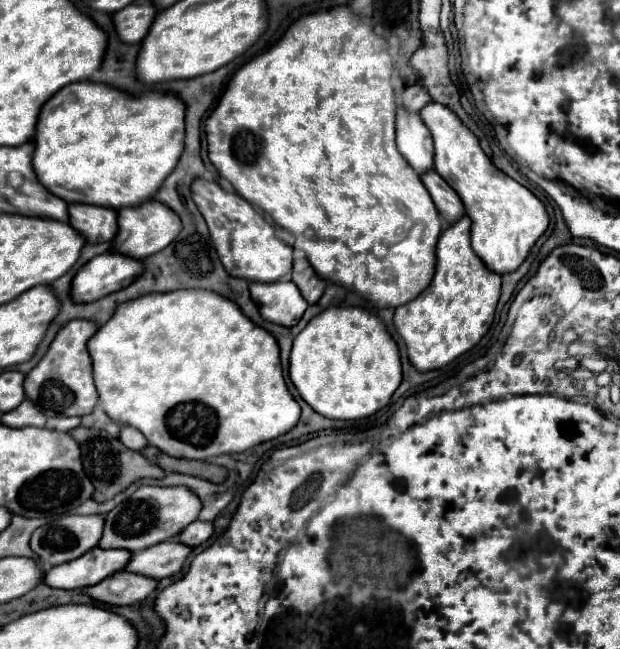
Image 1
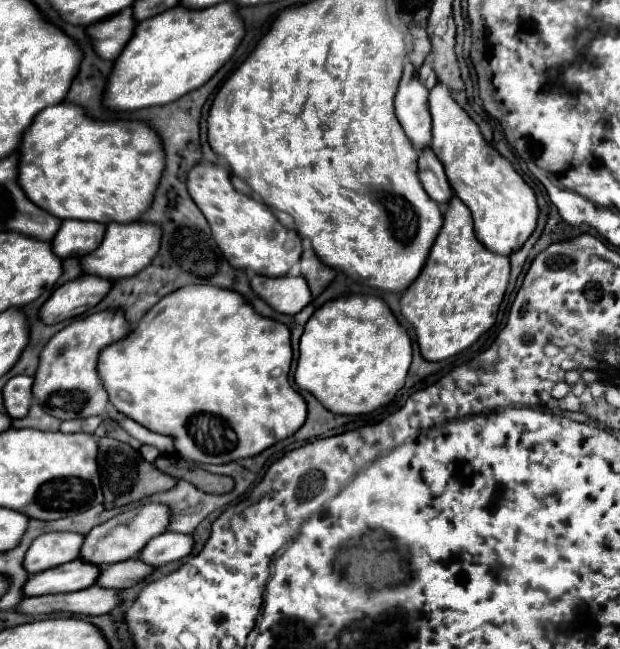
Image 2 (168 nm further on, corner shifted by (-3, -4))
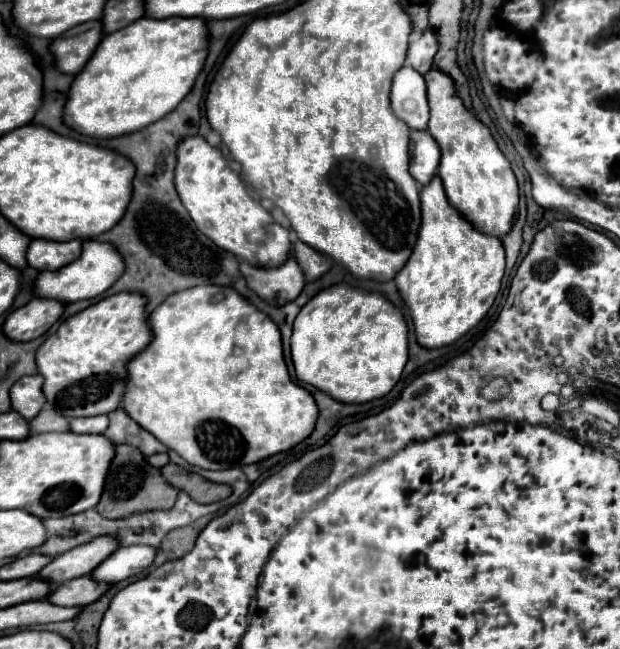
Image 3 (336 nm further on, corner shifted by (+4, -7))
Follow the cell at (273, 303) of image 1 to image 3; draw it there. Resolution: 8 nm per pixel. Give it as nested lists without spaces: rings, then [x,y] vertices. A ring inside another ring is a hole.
[[[290,252],[288,260],[276,268],[256,268],[242,260],[240,272],[248,286],[274,306],[292,302],[304,288],[304,274],[296,262],[294,252]]]

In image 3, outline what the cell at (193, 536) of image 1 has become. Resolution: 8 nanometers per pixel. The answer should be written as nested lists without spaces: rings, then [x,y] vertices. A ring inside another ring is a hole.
[[[124,546],[116,548],[90,576],[94,582],[114,584],[140,574],[152,564],[156,550],[152,546]]]

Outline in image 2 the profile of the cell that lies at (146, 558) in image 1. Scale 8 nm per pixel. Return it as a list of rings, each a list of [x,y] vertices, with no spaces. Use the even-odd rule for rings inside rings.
[[[139,557],[127,559],[123,563],[113,563],[111,567],[103,567],[97,585],[113,587],[113,589],[127,589],[141,583],[145,577],[153,575],[157,567],[141,563]]]

